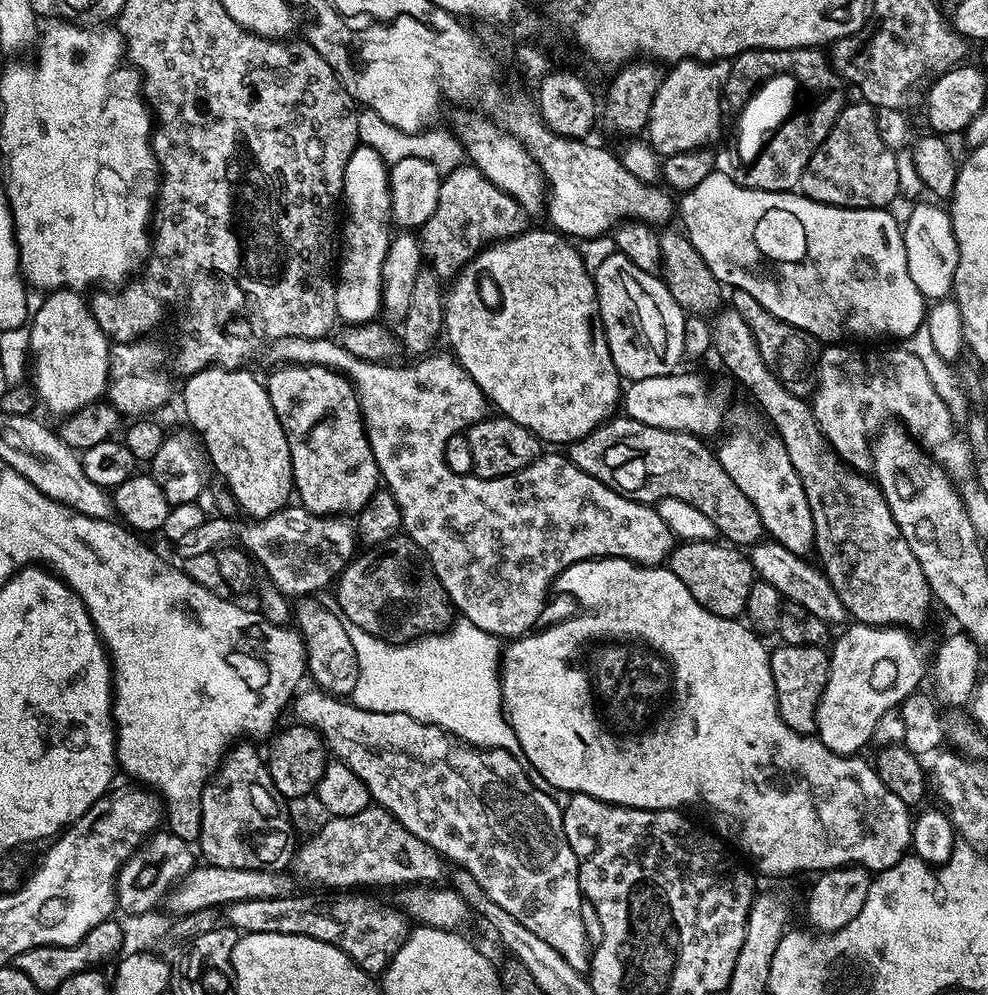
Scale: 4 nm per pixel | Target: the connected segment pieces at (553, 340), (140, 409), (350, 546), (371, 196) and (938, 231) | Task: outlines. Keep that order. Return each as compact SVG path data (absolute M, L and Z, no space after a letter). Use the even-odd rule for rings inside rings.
M545 227L546 229L535 228L512 236L509 240L498 240L489 244L483 252L476 255L469 267L465 268L451 281L451 283L453 282L452 289L447 289L444 301L443 335L448 336L448 344L452 347L449 348L451 355L456 357L456 361L470 374L470 378L474 378L474 382L478 382L478 386L483 390L485 397L491 403L493 400L500 407L497 408L499 415L508 416L514 422L518 422L518 426L526 426L545 445L561 444L561 446L567 446L573 444L575 440L581 440L586 434L590 434L599 424L603 424L617 411L622 400L622 377L610 358L608 343L598 319L596 281L593 273L590 268L584 265L579 250L572 245L575 243L569 237L555 230L549 230L547 227ZM475 271L481 272L484 276L489 276L496 283L496 288L500 291L500 305L497 308L488 308L487 302L480 297L480 280L476 277Z
M152 338L133 340L131 344L111 345L110 370L108 371L107 403L120 411L124 418L144 418L155 408L160 408L172 392L172 384L160 367L164 364L164 352Z
M285 506L280 508L266 519L250 520L240 524L237 519L224 518L221 516L207 517L202 526L198 526L192 533L186 534L184 538L175 543L174 548L179 559L192 558L197 554L213 552L217 548L228 543L237 543L249 552L255 563L266 569L266 577L273 586L277 587L288 598L302 598L316 594L316 591L324 586L328 587L333 580L339 576L342 569L355 555L358 546L358 534L355 525L345 517L318 516L302 506Z
M361 143L354 150L354 154L350 154L350 162L346 162L346 174L344 175L344 194L342 197L343 207L348 207L348 221L343 221L342 224L342 244L344 240L344 249L339 249L338 252L338 271L335 273L334 279L336 282L336 314L337 317L345 325L350 324L370 324L373 323L381 315L384 303L382 302L382 264L386 262L386 250L388 249L388 243L393 238L393 233L388 232L388 224L390 228L390 221L392 220L392 203L390 202L390 182L388 181L388 173L390 171L390 165L386 163L382 155L378 154L378 151L372 149L370 146Z
M930 202L918 203L903 223L907 269L914 286L926 300L939 301L951 295L958 266L958 244L954 238L951 213Z

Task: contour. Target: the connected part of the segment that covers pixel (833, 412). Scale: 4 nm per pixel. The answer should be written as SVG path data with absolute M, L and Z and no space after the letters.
M832 342L825 347L828 349L821 356L819 353L818 363L814 368L814 391L811 393L810 403L814 418L828 440L828 445L849 468L864 470L870 464L870 440L869 437L864 437L864 420L868 424L876 424L887 416L897 416L907 434L945 469L953 470L952 468L959 466L960 460L969 459L969 449L961 433L956 433L957 421L947 408L946 402L939 397L921 359L916 358L905 346L884 348L881 352L863 352L860 348L847 348L848 346L844 342Z

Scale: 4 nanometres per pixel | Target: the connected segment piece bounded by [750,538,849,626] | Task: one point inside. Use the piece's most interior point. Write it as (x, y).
(799, 582)

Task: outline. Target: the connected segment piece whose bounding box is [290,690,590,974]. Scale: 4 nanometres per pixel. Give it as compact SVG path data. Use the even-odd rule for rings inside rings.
M301 691L293 699L290 712L299 723L320 732L329 753L366 782L373 801L406 826L414 838L422 838L441 857L472 874L498 906L562 954L574 970L587 973L590 945L582 927L580 874L576 855L566 838L564 813L561 805L556 805L557 797L543 787L535 788L533 777L513 753L501 748L476 748L445 728L410 718L410 714L362 710L347 699L311 691Z

